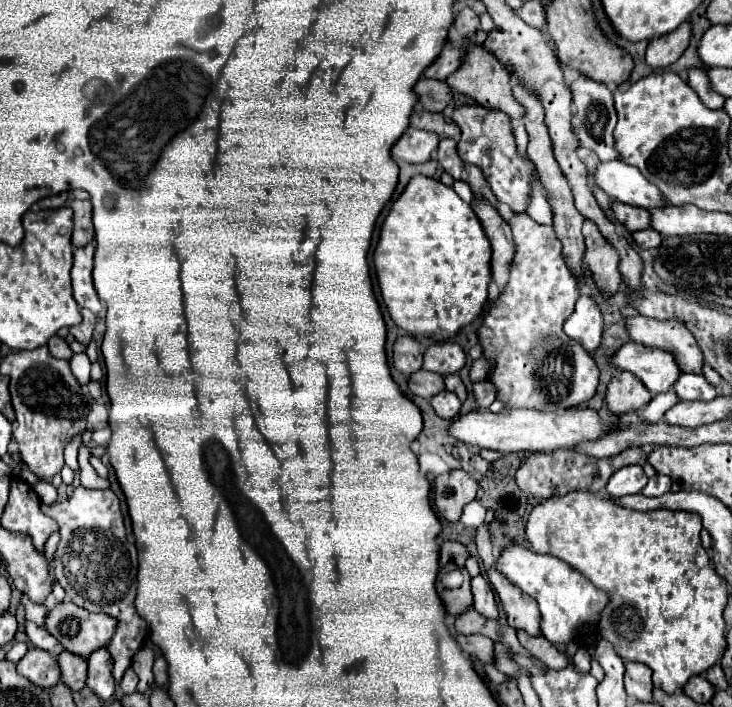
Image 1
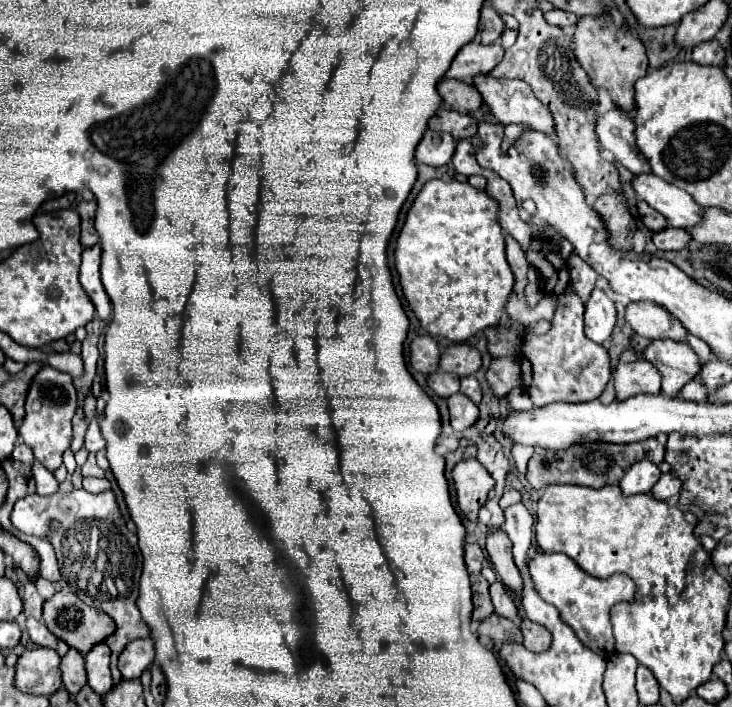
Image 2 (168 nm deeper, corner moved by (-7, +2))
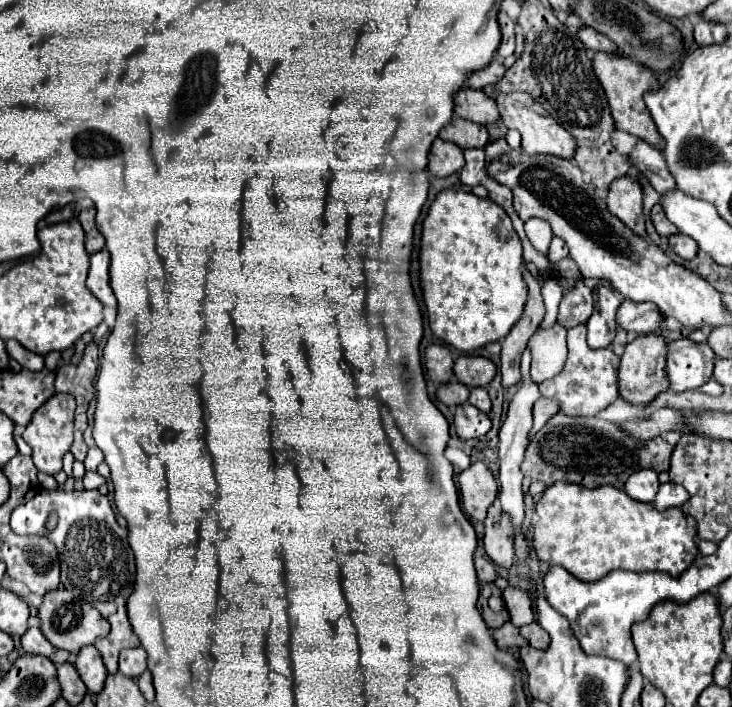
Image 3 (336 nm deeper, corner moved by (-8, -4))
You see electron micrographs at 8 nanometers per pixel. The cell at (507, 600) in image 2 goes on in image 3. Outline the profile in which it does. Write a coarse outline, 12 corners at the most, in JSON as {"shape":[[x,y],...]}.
{"shape":[[517,586],[503,590],[515,626],[535,620],[533,594]]}

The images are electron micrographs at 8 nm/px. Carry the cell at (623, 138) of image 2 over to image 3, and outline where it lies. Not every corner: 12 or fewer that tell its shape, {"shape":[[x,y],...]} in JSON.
{"shape":[[639,140],[629,158],[659,194],[675,178],[657,148]]}

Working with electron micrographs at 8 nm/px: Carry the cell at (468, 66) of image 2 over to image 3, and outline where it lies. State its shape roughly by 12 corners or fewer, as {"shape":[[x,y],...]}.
{"shape":[[493,60],[485,70],[471,74],[467,86],[481,90],[499,82],[505,66]]}

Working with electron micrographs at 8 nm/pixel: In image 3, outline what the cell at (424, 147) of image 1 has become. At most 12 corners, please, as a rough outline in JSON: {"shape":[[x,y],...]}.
{"shape":[[437,138],[429,172],[451,176],[465,166],[463,150]]}

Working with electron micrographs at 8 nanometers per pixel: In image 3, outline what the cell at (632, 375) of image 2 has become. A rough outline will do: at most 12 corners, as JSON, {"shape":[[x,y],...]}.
{"shape":[[641,334],[625,346],[619,394],[647,404],[669,390],[667,342]]}

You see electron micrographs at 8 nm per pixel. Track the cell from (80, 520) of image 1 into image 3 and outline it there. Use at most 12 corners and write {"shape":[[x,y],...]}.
{"shape":[[41,490],[17,534],[59,524],[61,584],[111,624],[95,648],[113,674],[137,648],[125,604],[135,560],[99,490]]}

